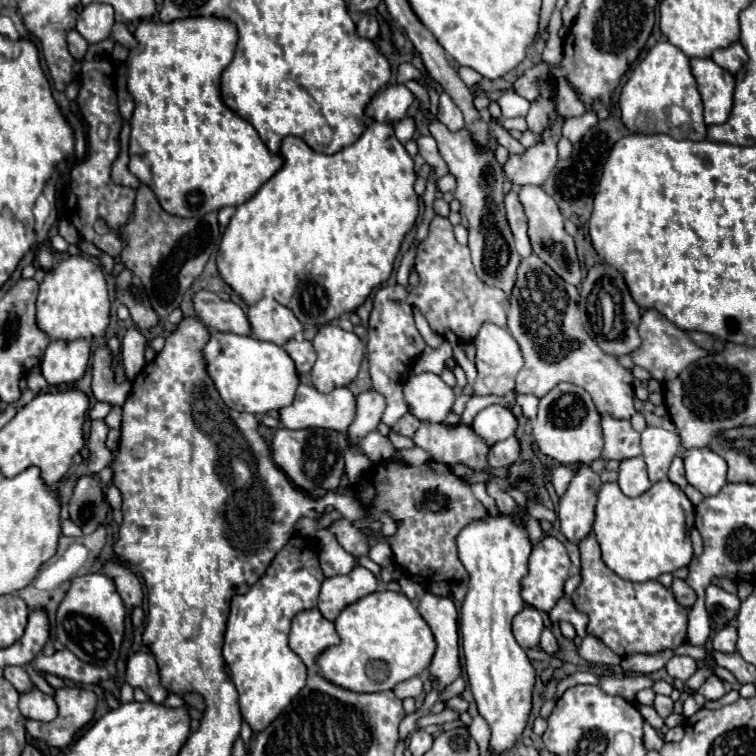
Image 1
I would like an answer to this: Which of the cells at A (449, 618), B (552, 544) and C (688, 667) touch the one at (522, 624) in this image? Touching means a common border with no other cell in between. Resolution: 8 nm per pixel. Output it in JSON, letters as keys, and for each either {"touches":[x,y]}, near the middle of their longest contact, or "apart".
{"A":"apart","B":{"touches":[533,606]},"C":"apart"}

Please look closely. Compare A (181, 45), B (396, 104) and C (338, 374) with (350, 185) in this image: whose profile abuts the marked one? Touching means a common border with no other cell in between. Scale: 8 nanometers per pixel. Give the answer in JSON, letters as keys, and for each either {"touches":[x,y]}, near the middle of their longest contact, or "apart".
{"A":{"touches":[264,182]},"B":{"touches":[384,122]},"C":{"touches":[325,323]}}

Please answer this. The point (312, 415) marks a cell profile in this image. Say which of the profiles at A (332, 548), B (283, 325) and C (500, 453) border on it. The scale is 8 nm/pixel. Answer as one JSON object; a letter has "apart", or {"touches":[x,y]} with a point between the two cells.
{"A":"apart","B":"apart","C":"apart"}

